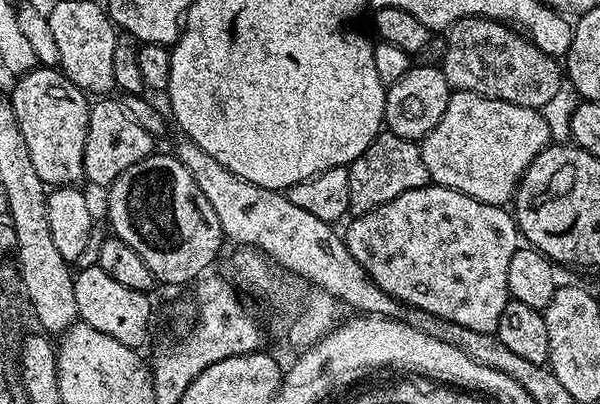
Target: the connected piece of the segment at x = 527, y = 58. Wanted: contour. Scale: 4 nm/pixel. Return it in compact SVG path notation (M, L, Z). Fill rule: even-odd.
M487 17L460 19L445 34L446 54L440 66L451 90L463 89L482 97L516 103L520 107L541 110L564 80L559 62L540 51L517 29Z

